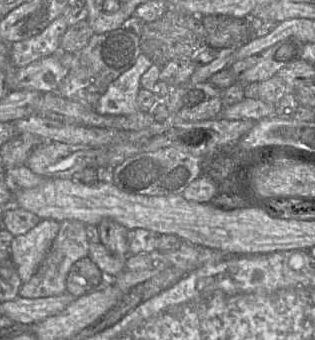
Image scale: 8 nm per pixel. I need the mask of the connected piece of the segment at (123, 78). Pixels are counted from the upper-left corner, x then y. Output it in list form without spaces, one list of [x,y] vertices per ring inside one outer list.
[[[140,54],[135,63],[108,84],[101,96],[96,111],[101,115],[131,115],[139,111],[137,95],[141,89],[141,76],[153,65],[145,54]]]

